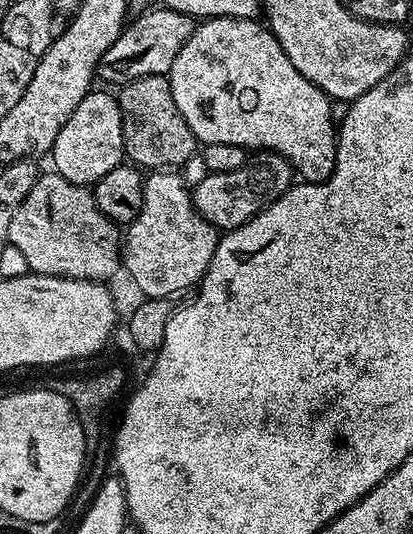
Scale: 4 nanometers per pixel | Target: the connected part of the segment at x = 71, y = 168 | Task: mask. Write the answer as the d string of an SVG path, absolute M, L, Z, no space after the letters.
M90 91L75 107L75 115L63 123L63 131L59 131L59 139L55 139L51 150L52 168L63 179L82 187L97 184L107 171L126 160L125 140L123 139L123 119L116 96L111 92L97 93Z

